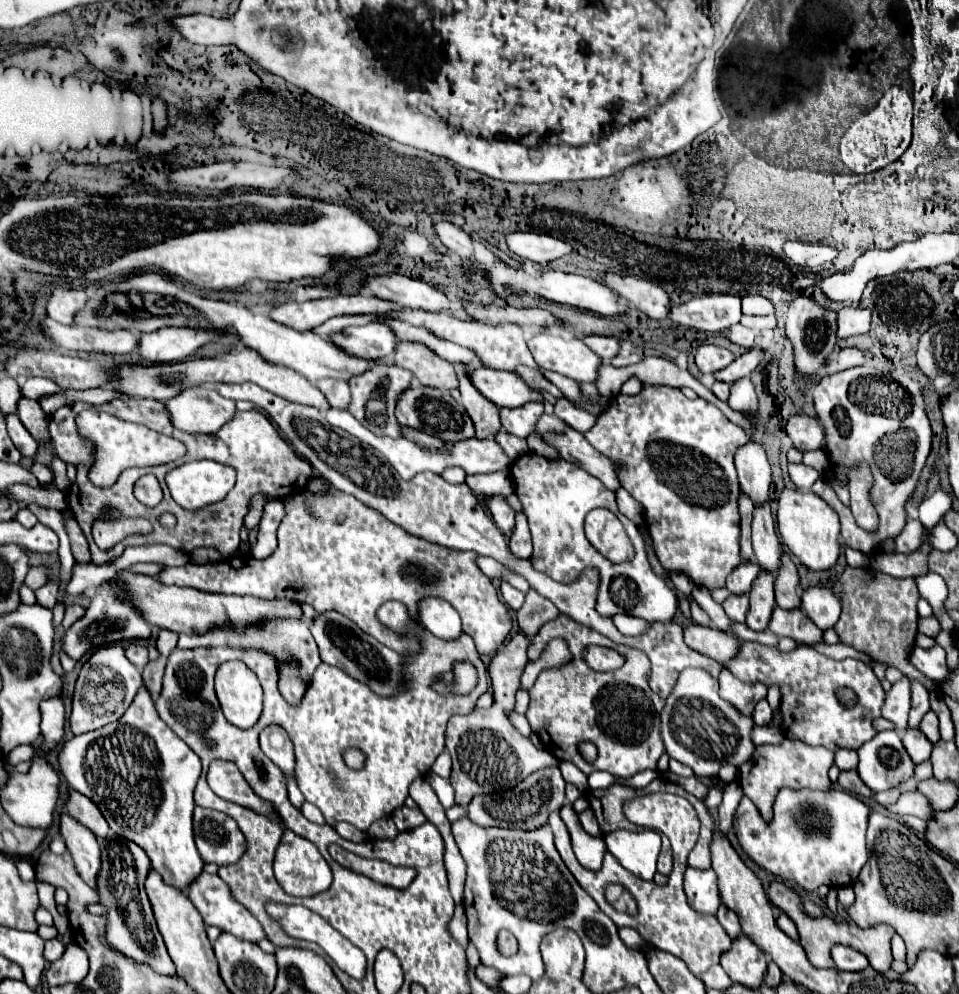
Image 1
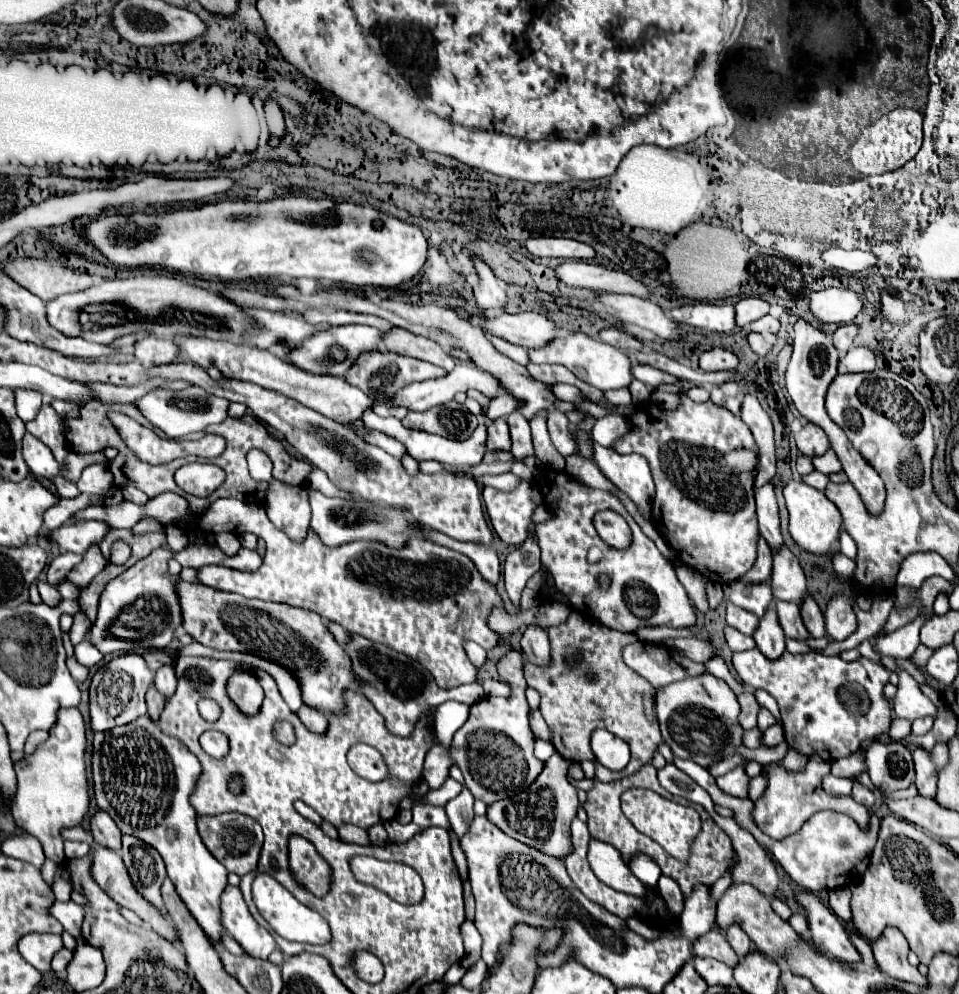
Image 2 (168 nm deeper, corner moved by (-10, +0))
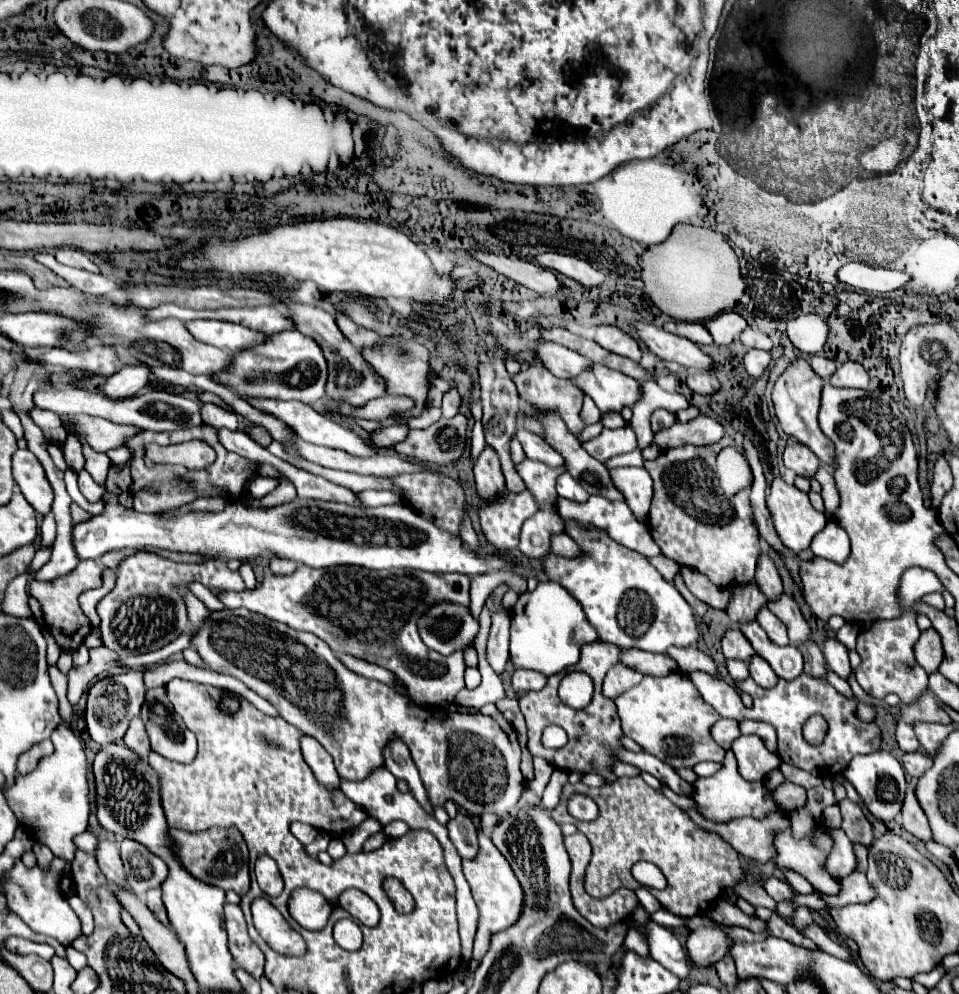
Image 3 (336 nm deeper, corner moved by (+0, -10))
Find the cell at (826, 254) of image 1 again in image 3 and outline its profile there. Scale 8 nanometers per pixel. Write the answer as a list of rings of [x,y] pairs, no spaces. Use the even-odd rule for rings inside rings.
[[[850,262],[838,270],[840,282],[862,290],[862,292],[890,292],[908,282],[908,276],[904,272],[888,270],[882,266],[868,266],[864,262]]]

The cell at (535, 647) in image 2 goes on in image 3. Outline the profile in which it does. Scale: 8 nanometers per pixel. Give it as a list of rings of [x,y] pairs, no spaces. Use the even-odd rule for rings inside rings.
[[[516,670],[512,676],[512,686],[516,692],[528,692],[528,690],[542,690],[546,686],[548,678],[542,672],[536,670]]]

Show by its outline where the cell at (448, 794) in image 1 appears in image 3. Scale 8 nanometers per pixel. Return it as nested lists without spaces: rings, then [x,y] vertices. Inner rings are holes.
[[[458,812],[454,818],[448,820],[446,828],[448,828],[448,836],[450,836],[452,844],[456,846],[458,854],[464,858],[472,858],[478,850],[476,826],[474,826],[472,816],[466,812]]]

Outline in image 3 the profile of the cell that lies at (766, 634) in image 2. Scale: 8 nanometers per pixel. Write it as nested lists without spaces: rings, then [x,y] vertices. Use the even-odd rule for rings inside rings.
[[[756,654],[750,658],[750,676],[754,678],[754,682],[758,686],[764,686],[764,688],[772,688],[778,680],[778,676],[774,674],[774,670],[768,666],[768,662],[764,658],[758,658]]]

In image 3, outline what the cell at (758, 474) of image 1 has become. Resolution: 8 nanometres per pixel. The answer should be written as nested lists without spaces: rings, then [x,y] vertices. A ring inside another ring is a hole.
[[[762,552],[756,566],[756,584],[766,594],[766,598],[776,598],[776,594],[782,592],[782,580],[780,574],[770,558],[768,552]]]

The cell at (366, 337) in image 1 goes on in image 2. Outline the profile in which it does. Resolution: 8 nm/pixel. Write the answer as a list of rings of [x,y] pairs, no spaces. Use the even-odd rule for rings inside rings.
[[[346,324],[346,326],[330,326],[328,330],[314,332],[314,336],[306,338],[306,342],[294,346],[288,352],[288,362],[302,368],[310,374],[330,374],[330,376],[344,376],[352,362],[366,350],[386,350],[382,344],[382,334],[378,328],[362,326],[362,324]]]

